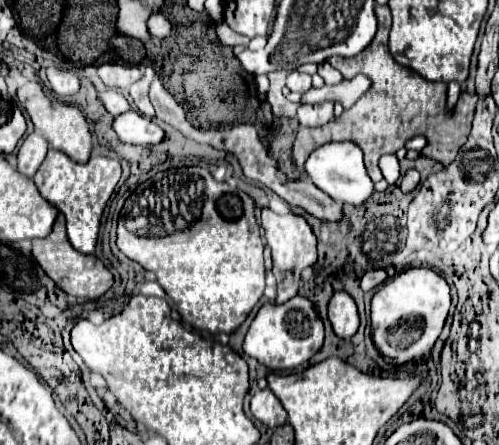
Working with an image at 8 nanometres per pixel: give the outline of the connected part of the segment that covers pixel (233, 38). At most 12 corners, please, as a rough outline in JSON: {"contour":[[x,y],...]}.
{"contour":[[226,23],[216,27],[224,45],[248,45],[248,37],[238,35]]}

